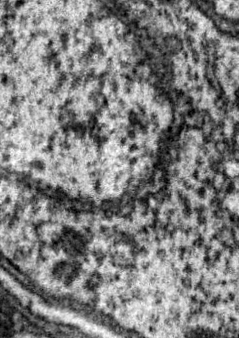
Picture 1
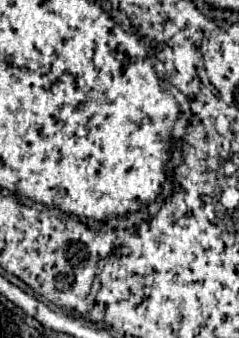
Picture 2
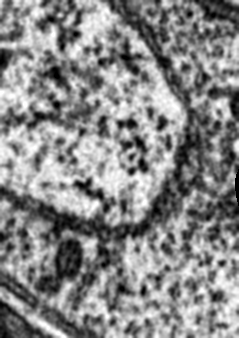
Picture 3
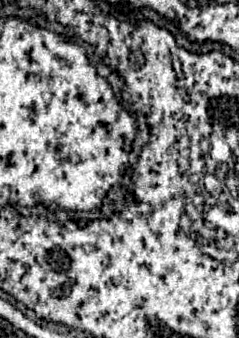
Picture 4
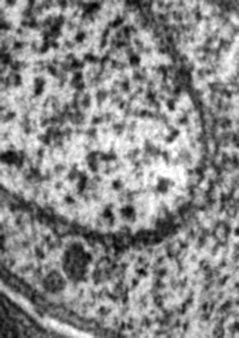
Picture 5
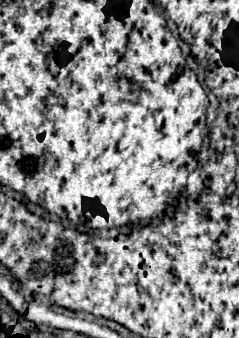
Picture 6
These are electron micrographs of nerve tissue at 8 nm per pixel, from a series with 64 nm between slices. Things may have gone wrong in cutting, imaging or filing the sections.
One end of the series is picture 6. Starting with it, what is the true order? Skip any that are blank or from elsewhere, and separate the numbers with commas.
6, 5, 3, 2, 1, 4

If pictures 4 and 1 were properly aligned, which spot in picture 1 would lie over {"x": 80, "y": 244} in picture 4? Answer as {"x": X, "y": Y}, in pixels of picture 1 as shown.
{"x": 92, "y": 223}

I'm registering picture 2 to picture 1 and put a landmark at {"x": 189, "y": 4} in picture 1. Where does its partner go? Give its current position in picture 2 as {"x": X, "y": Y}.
{"x": 174, "y": 5}

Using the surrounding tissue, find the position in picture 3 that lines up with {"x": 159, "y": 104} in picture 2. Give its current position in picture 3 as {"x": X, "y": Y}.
{"x": 159, "y": 105}

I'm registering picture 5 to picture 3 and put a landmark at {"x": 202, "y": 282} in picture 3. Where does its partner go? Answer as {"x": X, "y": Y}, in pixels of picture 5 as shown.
{"x": 200, "y": 278}

